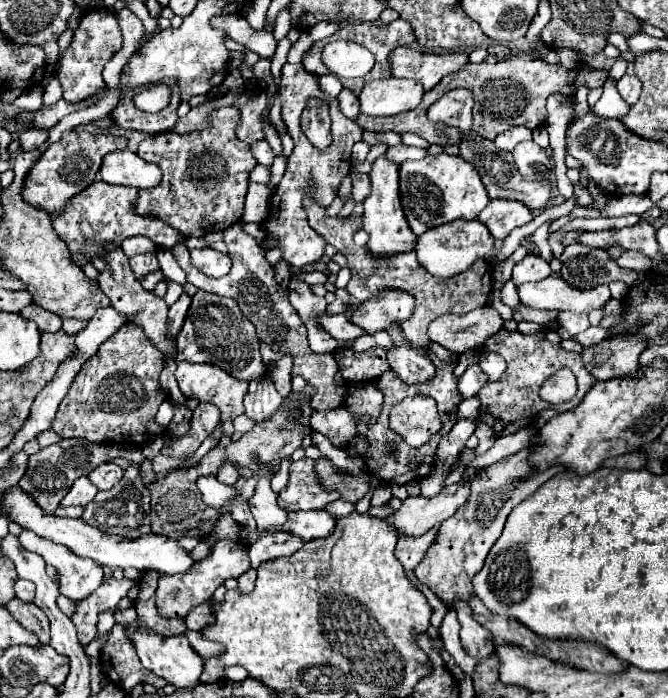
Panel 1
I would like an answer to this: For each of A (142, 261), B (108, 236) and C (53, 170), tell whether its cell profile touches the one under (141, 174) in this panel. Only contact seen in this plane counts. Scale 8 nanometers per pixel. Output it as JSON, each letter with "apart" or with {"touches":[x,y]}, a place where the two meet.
{"A":"apart","B":{"touches":[121,184]},"C":{"touches":[107,154]}}

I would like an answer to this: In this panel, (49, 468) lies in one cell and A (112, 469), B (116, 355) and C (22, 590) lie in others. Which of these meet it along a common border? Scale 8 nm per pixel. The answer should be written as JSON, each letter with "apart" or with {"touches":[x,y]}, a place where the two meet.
{"A":{"touches":[98,466]},"B":{"touches":[83,439]},"C":"apart"}

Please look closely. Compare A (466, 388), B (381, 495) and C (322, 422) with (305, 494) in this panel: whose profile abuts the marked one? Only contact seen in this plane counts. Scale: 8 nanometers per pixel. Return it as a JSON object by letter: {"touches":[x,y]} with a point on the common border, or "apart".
{"A":"apart","B":"apart","C":"apart"}

